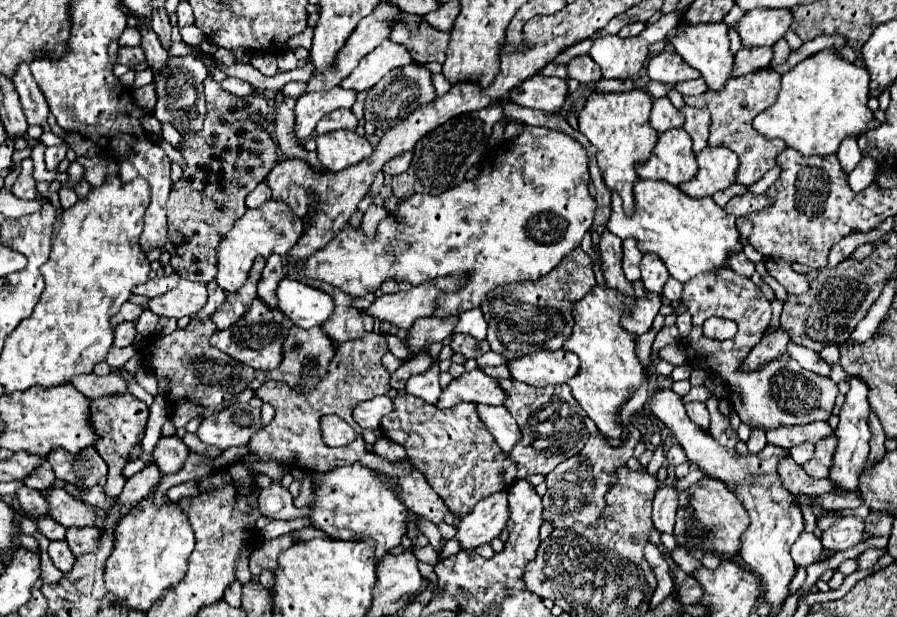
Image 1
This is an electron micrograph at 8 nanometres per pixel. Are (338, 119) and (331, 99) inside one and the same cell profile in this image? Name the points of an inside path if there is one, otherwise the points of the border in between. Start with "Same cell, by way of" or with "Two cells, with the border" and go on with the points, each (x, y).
Two cells, with the border (318, 124), (318, 122), (320, 122), (320, 120), (324, 116), (327, 116), (329, 113), (334, 112), (334, 110), (351, 109)

